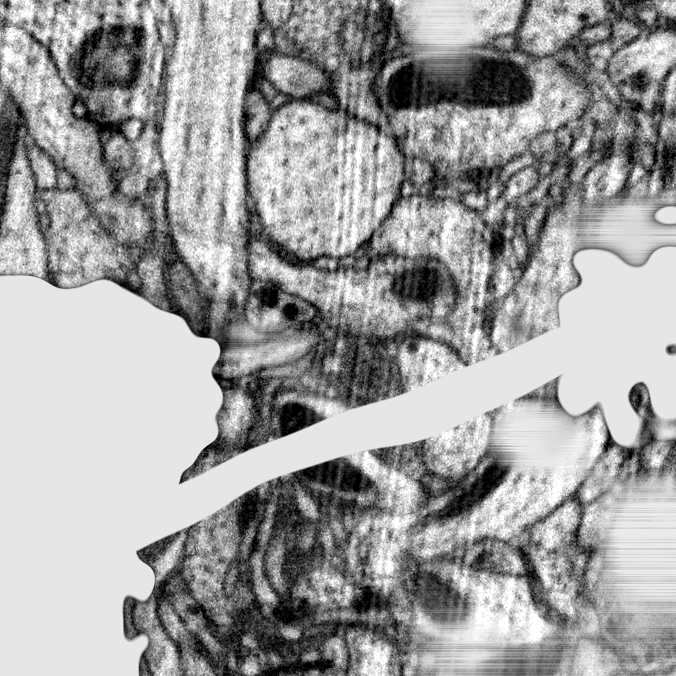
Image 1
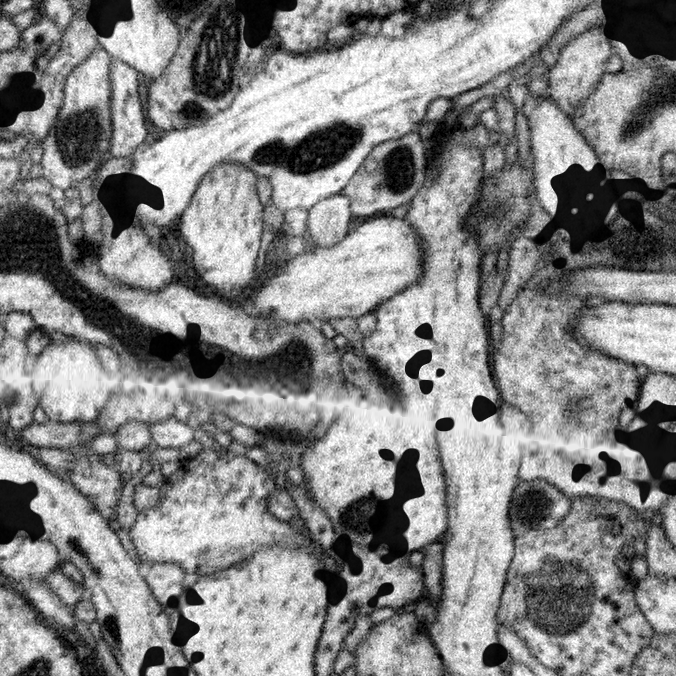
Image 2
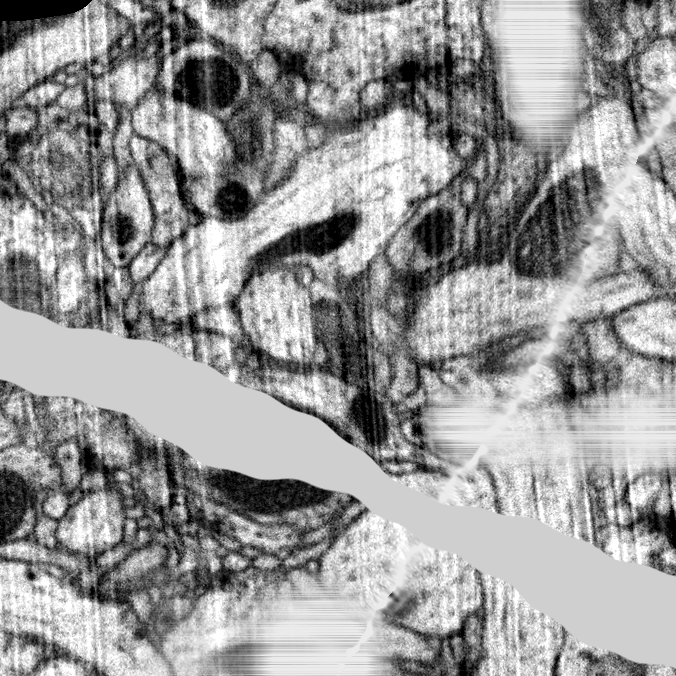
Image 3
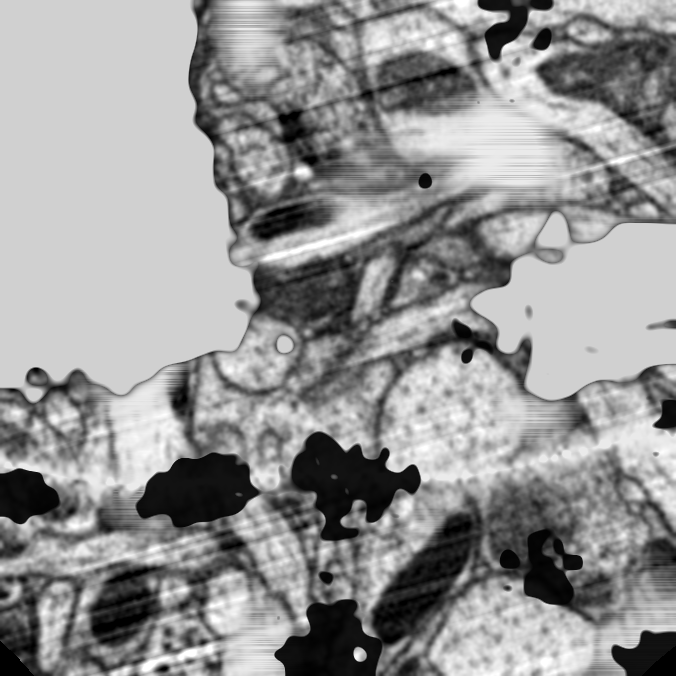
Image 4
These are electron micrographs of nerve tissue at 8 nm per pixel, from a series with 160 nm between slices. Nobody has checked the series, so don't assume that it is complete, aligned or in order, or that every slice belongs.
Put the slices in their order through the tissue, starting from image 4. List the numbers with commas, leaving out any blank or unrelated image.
4, 1, 3, 2

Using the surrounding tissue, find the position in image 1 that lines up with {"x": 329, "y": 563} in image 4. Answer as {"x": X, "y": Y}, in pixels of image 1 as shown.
{"x": 540, "y": 165}

